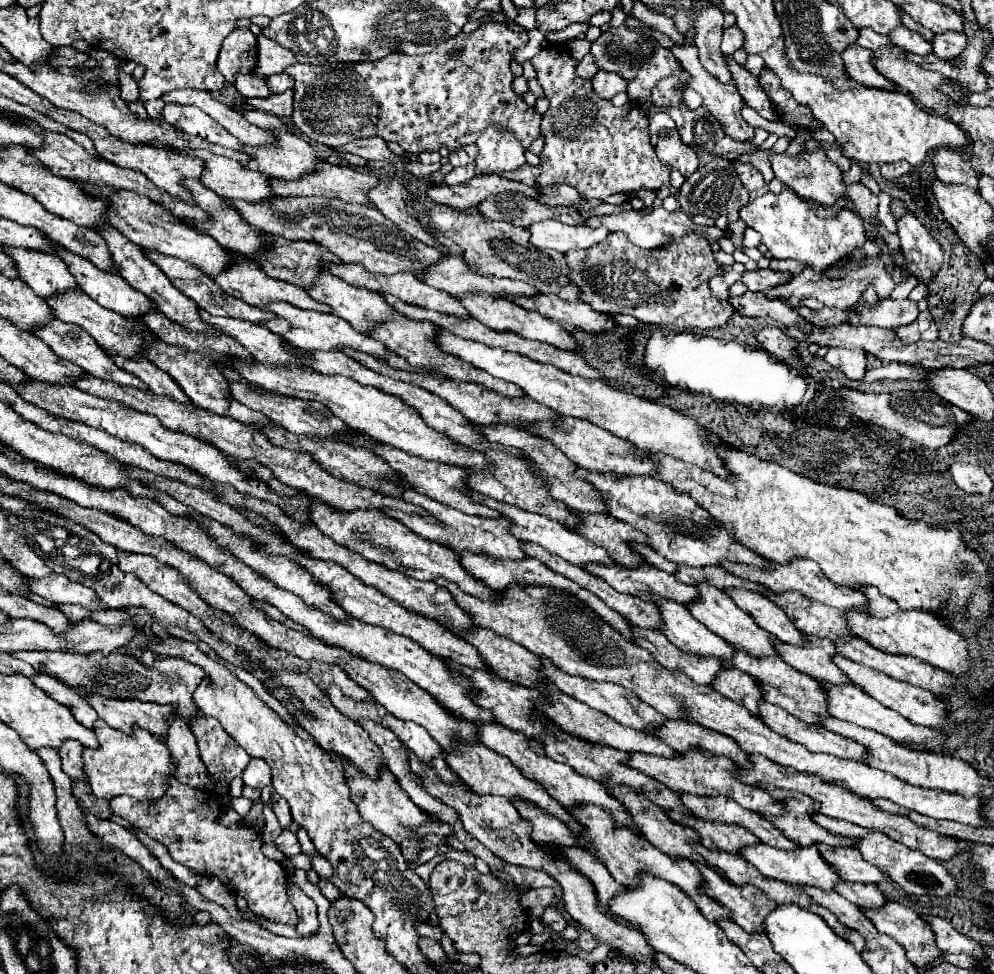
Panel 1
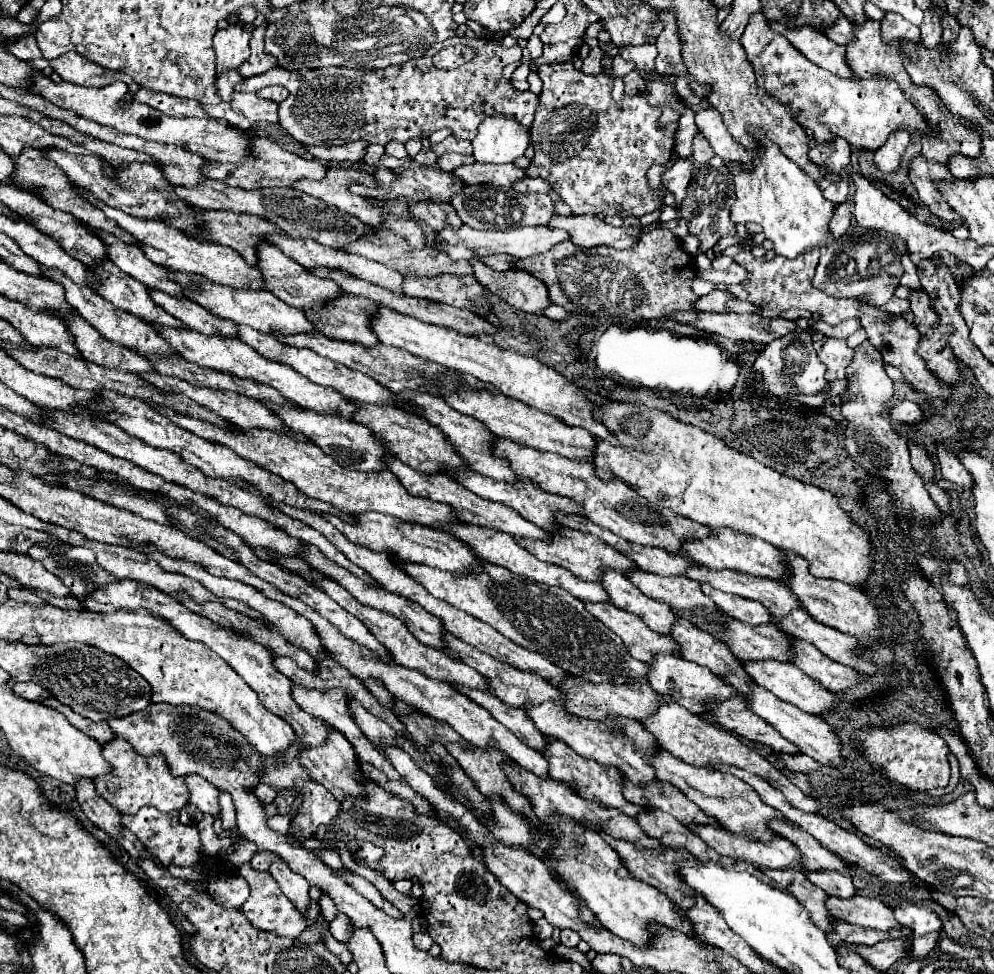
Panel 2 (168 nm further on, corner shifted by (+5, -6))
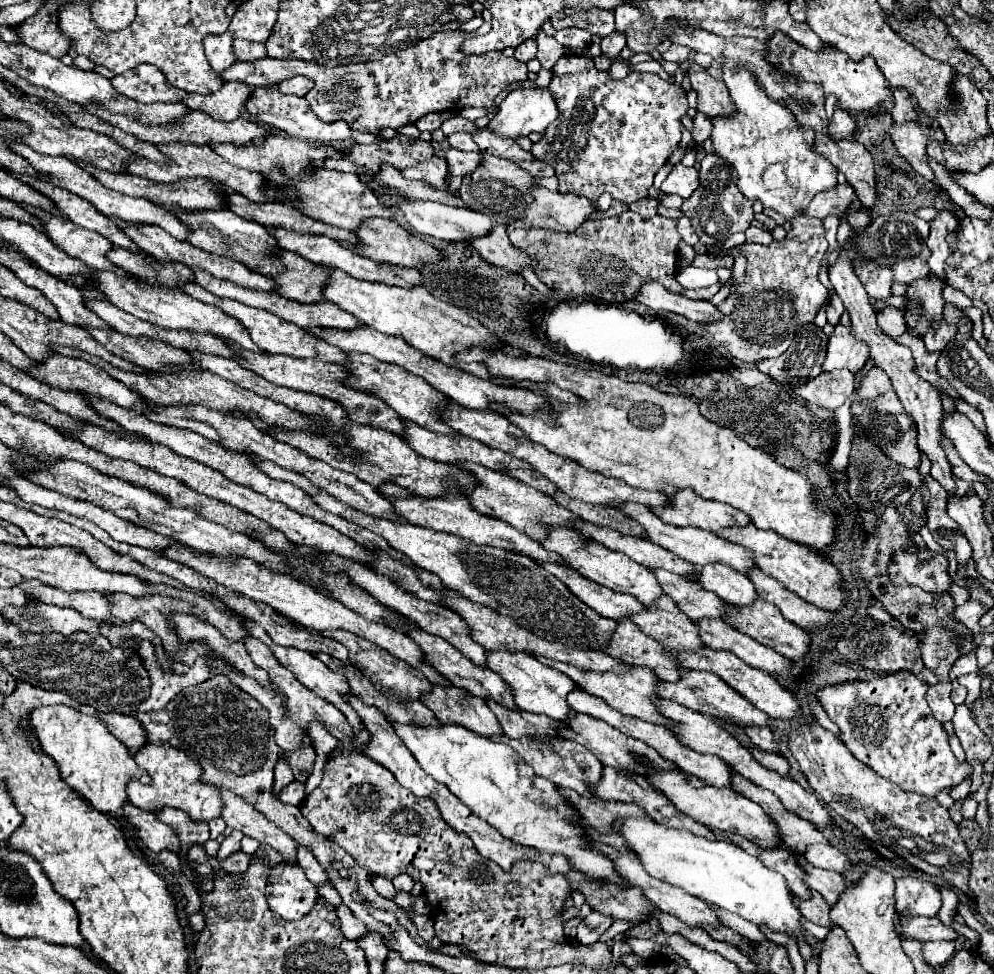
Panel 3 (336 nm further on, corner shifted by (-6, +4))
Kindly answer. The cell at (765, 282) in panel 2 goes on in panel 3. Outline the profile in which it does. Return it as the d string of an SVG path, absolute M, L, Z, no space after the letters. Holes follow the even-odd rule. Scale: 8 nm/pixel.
M802 216L792 218L790 224L792 228L784 240L772 240L766 246L740 246L748 258L744 282L718 306L722 320L700 324L708 330L716 348L724 348L732 358L742 362L756 364L766 358L782 356L796 332L812 324L818 310L828 300L828 290L818 280L818 268L828 248L822 220Z

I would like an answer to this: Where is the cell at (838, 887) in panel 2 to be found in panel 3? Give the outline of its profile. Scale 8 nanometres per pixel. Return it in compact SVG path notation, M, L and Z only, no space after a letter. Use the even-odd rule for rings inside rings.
M822 844L810 846L810 850L806 850L804 856L806 856L806 860L808 860L812 866L824 868L824 870L840 872L840 870L844 870L844 868L850 866L848 858L846 858L838 848L834 848L832 844L828 844L828 846L822 846Z

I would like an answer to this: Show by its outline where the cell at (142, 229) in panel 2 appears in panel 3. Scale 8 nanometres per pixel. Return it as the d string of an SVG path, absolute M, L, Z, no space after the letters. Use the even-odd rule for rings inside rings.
M6 140L8 142L8 148L18 152L18 156L26 158L34 170L40 174L42 180L50 182L50 184L56 184L56 186L62 186L64 190L70 190L72 194L78 194L80 198L88 200L90 204L94 204L102 214L108 214L108 216L118 216L118 218L124 218L128 222L144 222L144 224L154 224L154 226L160 226L164 228L166 232L170 232L174 238L178 240L186 240L188 238L188 228L184 222L180 222L174 214L166 212L164 208L158 208L156 204L152 202L146 202L144 198L130 198L126 194L118 194L106 186L102 186L94 176L90 176L88 172L84 172L82 168L78 168L72 160L68 158L62 158L62 156L44 156L44 154L38 154L34 152L32 148L28 148L26 144L18 142L18 140Z

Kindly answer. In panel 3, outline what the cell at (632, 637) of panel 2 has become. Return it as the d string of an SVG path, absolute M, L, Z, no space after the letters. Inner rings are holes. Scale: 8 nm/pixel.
M538 562L538 564L542 564L542 568L546 572L560 578L560 582L570 586L570 592L576 598L580 598L586 606L592 606L604 618L620 620L620 618L628 618L628 614L640 612L644 608L642 602L638 602L636 598L630 598L628 594L618 594L606 586L598 586L596 582L590 582L588 578L574 574L574 570L570 570L568 566L546 564L546 562Z

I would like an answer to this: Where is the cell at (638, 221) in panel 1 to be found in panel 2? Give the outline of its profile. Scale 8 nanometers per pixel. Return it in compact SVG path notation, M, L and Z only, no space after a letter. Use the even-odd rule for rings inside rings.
M553 216L549 222L551 228L563 228L569 232L571 242L581 248L593 248L593 246L609 246L617 250L633 248L635 242L639 242L639 236L643 232L651 232L653 228L659 228L661 222L653 224L641 224L641 226L611 226L603 222L597 216Z

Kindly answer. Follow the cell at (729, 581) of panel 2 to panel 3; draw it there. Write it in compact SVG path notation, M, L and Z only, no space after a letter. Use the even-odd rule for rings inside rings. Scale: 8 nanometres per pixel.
M626 502L626 506L616 506L624 516L628 516L630 520L636 520L642 528L644 528L644 534L648 536L650 542L662 546L664 550L696 564L698 568L702 568L704 564L710 564L710 562L724 562L724 564L730 564L734 570L742 572L742 574L748 574L748 570L754 566L752 558L750 558L750 552L744 550L742 546L736 546L728 540L722 540L706 530L698 530L698 528L678 528L678 526L672 526L672 524L664 524L658 516L650 514L650 510L646 506L638 506L636 502Z

